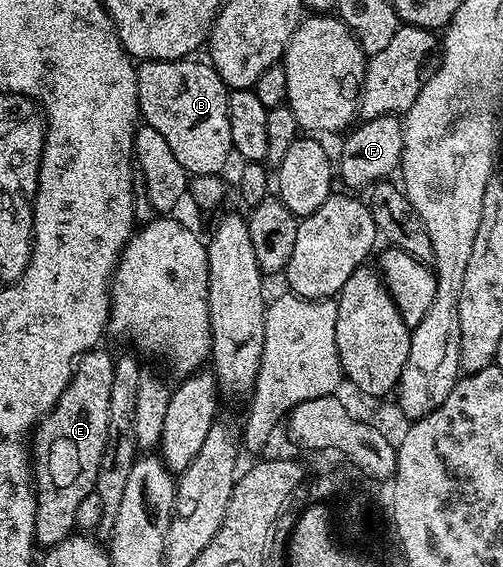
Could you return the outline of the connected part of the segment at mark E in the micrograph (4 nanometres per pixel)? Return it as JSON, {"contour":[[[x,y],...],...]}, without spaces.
{"contour":[[[102,349],[85,352],[77,360],[67,389],[37,424],[31,436],[31,470],[37,492],[35,543],[48,549],[74,534],[79,501],[94,494],[96,473],[107,445],[107,409],[111,409],[114,356]]]}

